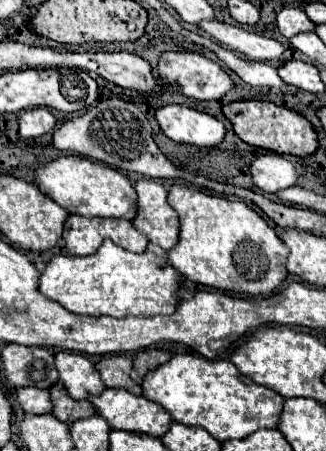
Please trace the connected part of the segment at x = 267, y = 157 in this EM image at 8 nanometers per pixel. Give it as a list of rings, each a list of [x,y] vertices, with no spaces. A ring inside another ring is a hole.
[[[264,153],[250,163],[250,175],[258,189],[264,193],[278,193],[280,189],[296,185],[296,169],[282,155]]]

